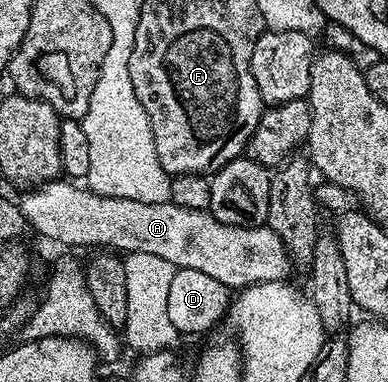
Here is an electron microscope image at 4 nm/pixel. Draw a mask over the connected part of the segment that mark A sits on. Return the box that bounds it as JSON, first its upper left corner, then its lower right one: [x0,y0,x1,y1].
[20,180,292,288]

